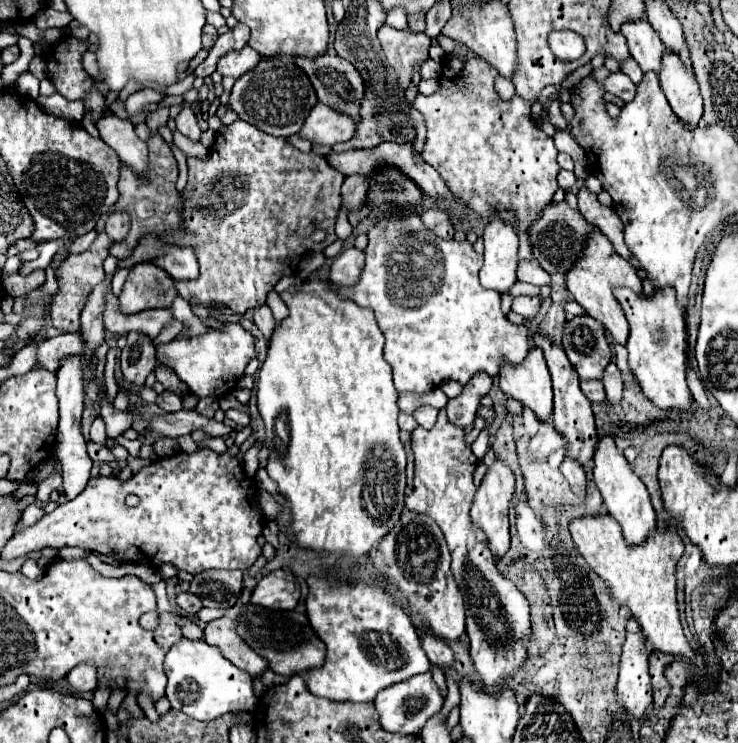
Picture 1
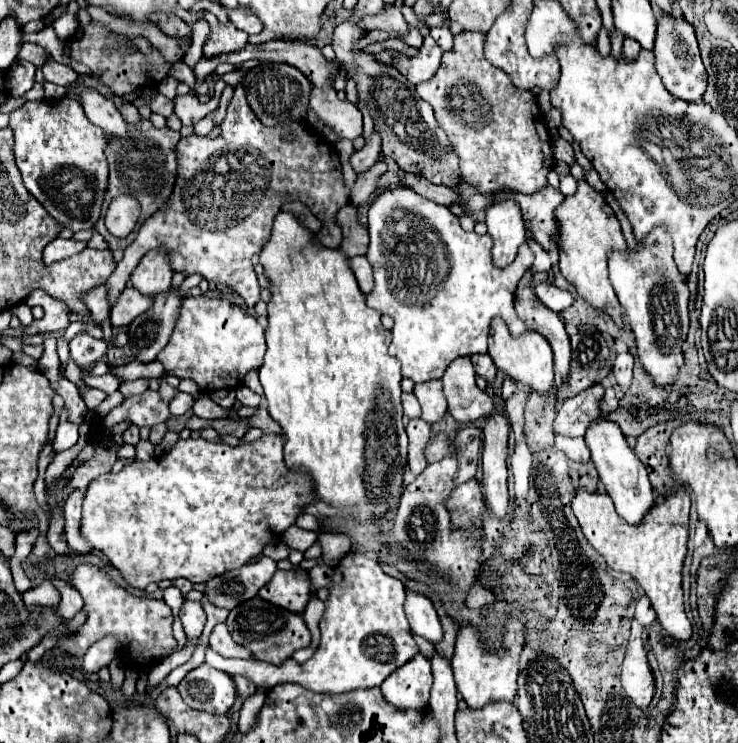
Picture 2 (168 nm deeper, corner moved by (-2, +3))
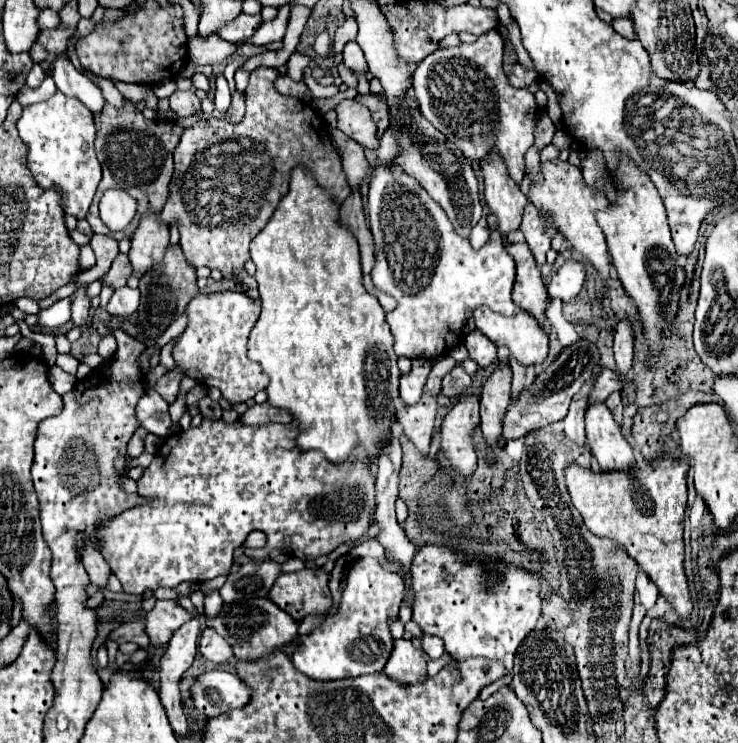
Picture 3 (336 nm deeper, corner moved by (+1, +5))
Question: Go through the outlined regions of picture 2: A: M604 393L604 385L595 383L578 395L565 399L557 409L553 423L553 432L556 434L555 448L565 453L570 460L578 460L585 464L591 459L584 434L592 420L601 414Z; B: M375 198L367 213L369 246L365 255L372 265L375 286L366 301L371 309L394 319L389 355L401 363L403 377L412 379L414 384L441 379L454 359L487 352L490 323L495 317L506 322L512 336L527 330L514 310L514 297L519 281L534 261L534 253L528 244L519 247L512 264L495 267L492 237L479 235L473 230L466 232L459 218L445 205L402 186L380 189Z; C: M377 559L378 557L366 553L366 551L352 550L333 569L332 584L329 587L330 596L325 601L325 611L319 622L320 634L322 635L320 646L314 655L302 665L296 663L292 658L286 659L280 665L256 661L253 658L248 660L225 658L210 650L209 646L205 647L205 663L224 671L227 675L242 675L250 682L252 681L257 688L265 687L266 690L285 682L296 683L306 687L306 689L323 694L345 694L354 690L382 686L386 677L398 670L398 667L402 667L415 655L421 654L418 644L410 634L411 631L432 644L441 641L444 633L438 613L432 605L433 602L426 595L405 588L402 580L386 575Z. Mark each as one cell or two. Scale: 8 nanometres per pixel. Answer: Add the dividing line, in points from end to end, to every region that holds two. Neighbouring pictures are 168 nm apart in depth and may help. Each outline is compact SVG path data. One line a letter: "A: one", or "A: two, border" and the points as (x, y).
A: two, border (556, 434), (570, 435), (583, 436)
B: one
C: two, border (405, 588), (403, 611), (411, 630)

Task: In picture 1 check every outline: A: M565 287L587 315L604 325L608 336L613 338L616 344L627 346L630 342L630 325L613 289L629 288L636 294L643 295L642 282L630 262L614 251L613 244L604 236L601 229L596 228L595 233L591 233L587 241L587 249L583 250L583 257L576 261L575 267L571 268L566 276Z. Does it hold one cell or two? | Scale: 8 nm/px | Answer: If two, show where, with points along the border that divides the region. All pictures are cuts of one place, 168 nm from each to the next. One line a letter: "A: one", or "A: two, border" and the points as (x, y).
A: one

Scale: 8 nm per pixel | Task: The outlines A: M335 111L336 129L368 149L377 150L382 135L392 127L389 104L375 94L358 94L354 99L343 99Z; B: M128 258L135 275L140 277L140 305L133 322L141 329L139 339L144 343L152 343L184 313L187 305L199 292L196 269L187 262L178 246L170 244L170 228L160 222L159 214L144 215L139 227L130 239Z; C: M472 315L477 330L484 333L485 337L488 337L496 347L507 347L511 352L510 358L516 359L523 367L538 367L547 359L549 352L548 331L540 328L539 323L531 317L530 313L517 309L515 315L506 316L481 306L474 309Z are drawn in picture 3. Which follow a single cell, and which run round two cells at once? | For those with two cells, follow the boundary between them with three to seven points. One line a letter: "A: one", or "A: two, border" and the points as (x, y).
A: two, border (354, 99), (361, 102), (369, 111), (376, 127), (375, 136), (379, 140)
B: two, border (169, 243), (163, 258), (139, 276)
C: one

